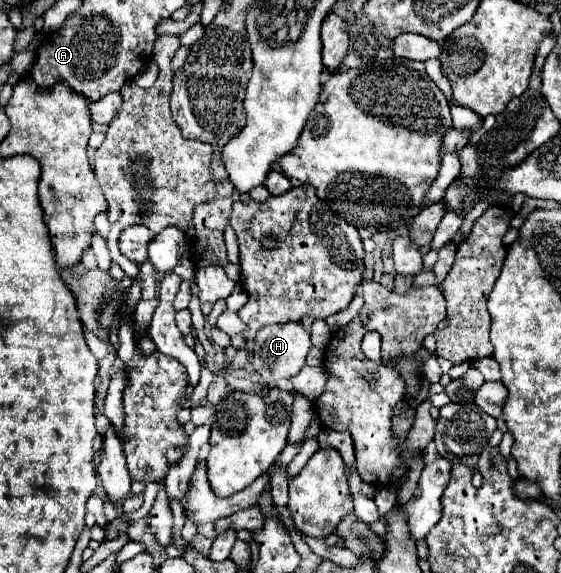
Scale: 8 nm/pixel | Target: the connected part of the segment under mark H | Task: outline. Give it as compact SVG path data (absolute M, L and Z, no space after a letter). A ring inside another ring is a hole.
M282 324L282 326L264 326L252 348L252 364L256 372L262 376L262 382L274 386L278 380L296 376L306 366L306 354L310 348L310 334L302 328L302 324Z

